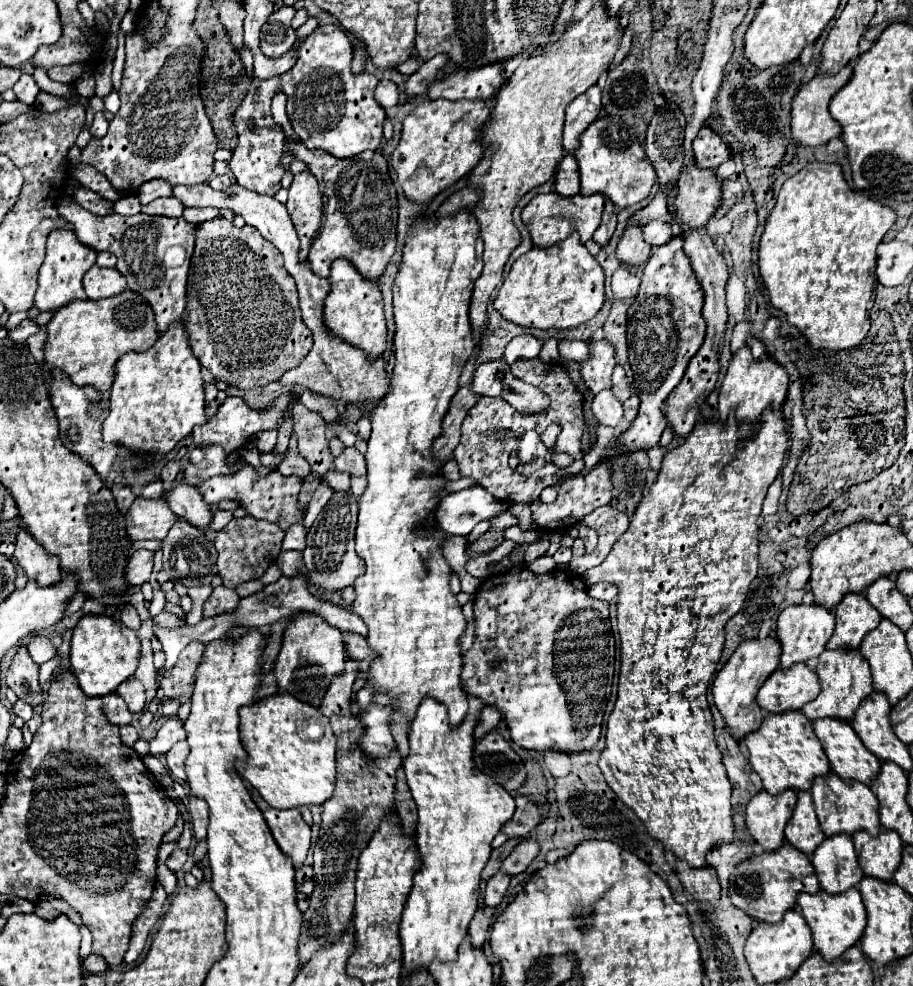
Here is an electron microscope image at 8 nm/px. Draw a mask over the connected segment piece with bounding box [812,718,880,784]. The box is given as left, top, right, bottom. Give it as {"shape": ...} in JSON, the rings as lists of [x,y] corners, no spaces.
{"shape":[[[818,718],[812,722],[814,734],[818,736],[828,760],[830,760],[830,768],[844,780],[860,780],[864,784],[870,784],[872,778],[878,774],[880,770],[880,760],[876,760],[876,756],[862,744],[862,740],[858,738],[858,734],[854,732],[854,728],[840,718]]]}

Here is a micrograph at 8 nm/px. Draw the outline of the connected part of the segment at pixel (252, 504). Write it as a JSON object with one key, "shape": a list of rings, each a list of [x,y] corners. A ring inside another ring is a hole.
{"shape":[[[244,464],[234,474],[212,476],[208,480],[202,480],[198,484],[198,490],[200,490],[204,502],[210,506],[218,504],[220,500],[236,500],[248,510],[250,516],[270,520],[270,522],[278,522],[282,530],[288,530],[290,524],[300,520],[300,510],[298,510],[300,486],[302,486],[302,480],[296,476],[282,476],[278,470],[272,470],[270,474],[262,476],[250,464]],[[280,520],[284,520],[284,522],[280,522]]]}

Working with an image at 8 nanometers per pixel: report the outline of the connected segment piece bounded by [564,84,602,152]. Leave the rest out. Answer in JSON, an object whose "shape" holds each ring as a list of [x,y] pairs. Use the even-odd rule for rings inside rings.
{"shape":[[[598,84],[590,86],[584,94],[576,96],[576,100],[566,108],[566,126],[564,126],[564,150],[572,152],[578,148],[578,138],[588,124],[598,118],[602,108],[602,90]]]}

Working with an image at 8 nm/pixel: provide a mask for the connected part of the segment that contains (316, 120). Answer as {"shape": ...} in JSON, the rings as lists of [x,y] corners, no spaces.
{"shape":[[[318,26],[308,38],[296,44],[296,64],[280,74],[282,92],[288,96],[286,102],[286,114],[294,128],[294,132],[300,136],[302,144],[308,148],[320,148],[336,158],[352,158],[366,150],[378,150],[382,140],[382,122],[384,122],[384,108],[374,100],[374,88],[378,84],[376,76],[362,74],[360,78],[354,78],[350,72],[350,60],[352,60],[352,44],[348,36],[338,26]]]}

